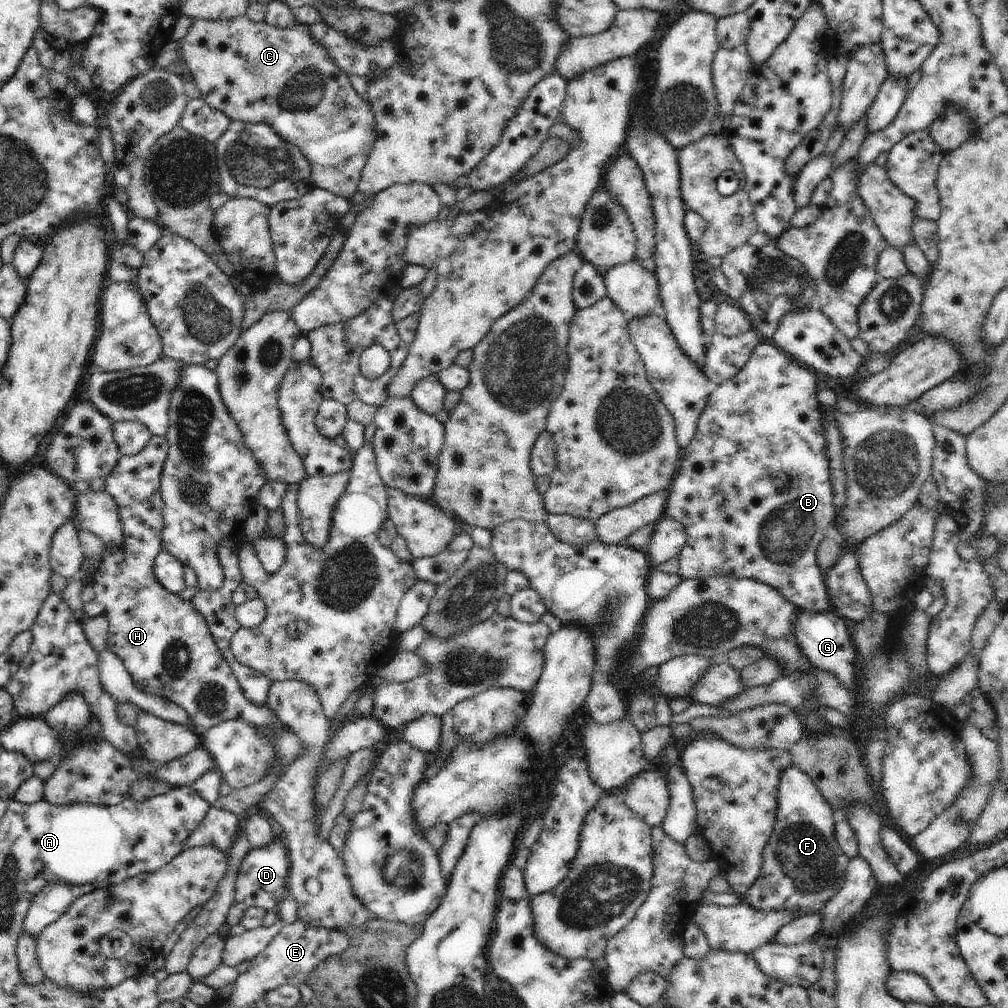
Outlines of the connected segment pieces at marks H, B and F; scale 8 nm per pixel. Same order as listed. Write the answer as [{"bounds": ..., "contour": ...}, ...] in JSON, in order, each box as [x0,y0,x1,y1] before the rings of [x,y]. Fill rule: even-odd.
[{"bounds":[81,435,281,737],"contour":[[[161,435],[153,436],[151,442],[138,455],[132,457],[122,455],[118,465],[112,470],[112,472],[110,472],[110,475],[105,478],[105,492],[114,498],[114,501],[119,509],[119,516],[123,525],[124,541],[122,542],[123,546],[118,551],[112,551],[107,548],[107,550],[103,553],[99,568],[95,569],[90,575],[88,575],[89,584],[84,588],[81,597],[83,609],[86,614],[88,614],[88,618],[98,616],[107,617],[107,620],[109,621],[109,630],[107,633],[107,646],[105,648],[113,651],[122,660],[122,663],[124,664],[126,670],[128,670],[128,673],[130,674],[136,688],[142,690],[143,692],[164,698],[167,701],[171,701],[179,708],[182,708],[188,714],[189,722],[191,723],[193,732],[196,735],[202,737],[210,728],[233,719],[241,719],[243,722],[246,722],[249,726],[255,727],[256,729],[274,729],[281,721],[267,708],[266,705],[258,705],[257,703],[250,702],[250,700],[246,699],[242,688],[239,686],[236,676],[233,674],[230,666],[224,661],[221,651],[216,647],[214,638],[210,633],[206,620],[194,609],[192,602],[182,601],[178,594],[171,594],[168,590],[165,590],[154,577],[153,563],[156,556],[158,556],[158,554],[163,550],[161,546],[161,533],[164,529],[164,520],[163,501],[161,498],[160,488],[161,473],[163,472],[164,462],[166,461],[168,452],[169,443],[166,441],[166,438]]]},{"bounds":[664,340,835,613],"contour":[[[762,340],[735,378],[718,386],[712,394],[705,410],[699,417],[697,430],[690,445],[682,450],[682,458],[677,463],[677,473],[669,487],[664,516],[678,520],[686,530],[686,545],[679,558],[678,575],[682,579],[697,577],[733,577],[734,579],[751,579],[778,590],[779,594],[798,609],[822,613],[831,610],[826,585],[826,571],[819,568],[816,553],[820,543],[827,536],[834,535],[835,507],[833,504],[833,487],[830,483],[829,459],[826,452],[826,440],[823,434],[822,405],[818,401],[816,382],[821,376],[798,364],[779,350],[771,341]]]},{"bounds":[742,765,849,918],"contour":[[[796,765],[788,766],[782,772],[777,800],[776,823],[763,853],[761,874],[742,902],[758,911],[786,911],[794,913],[797,918],[821,912],[843,886],[849,864],[849,859],[838,847],[834,835],[838,816],[823,798],[812,778]]]}]

